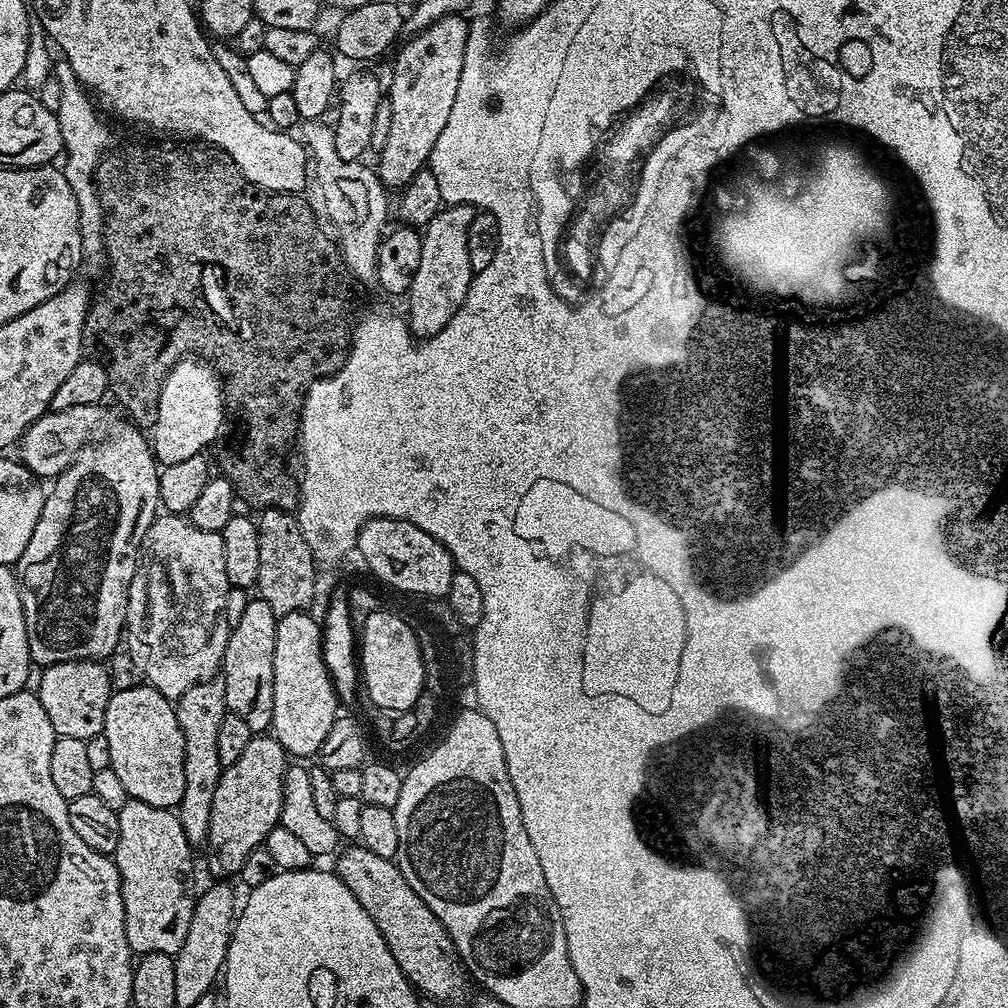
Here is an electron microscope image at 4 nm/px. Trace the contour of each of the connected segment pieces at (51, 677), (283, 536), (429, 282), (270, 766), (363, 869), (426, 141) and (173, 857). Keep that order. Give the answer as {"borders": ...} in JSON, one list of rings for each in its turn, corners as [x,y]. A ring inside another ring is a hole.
{"borders":[[[[75,660],[47,665],[40,676],[38,695],[42,710],[50,717],[57,736],[89,740],[101,735],[106,722],[106,706],[113,694],[112,677],[99,660]]],[[[265,508],[259,513],[258,527],[258,578],[259,599],[265,600],[282,617],[287,612],[311,609],[316,596],[316,571],[318,565],[312,557],[306,538],[302,538],[300,524],[291,511],[282,508]]],[[[450,204],[441,207],[440,213],[423,229],[422,258],[418,261],[414,282],[410,282],[410,290],[406,293],[406,319],[413,337],[436,336],[438,330],[454,318],[458,306],[462,306],[474,275],[466,238],[470,238],[470,222],[474,222],[476,214],[477,209],[471,204]]],[[[271,734],[253,735],[250,746],[242,750],[238,762],[223,769],[218,782],[218,790],[214,790],[214,802],[210,806],[210,830],[206,841],[208,848],[208,868],[216,878],[232,878],[239,873],[242,862],[250,855],[250,850],[261,847],[270,834],[270,830],[280,822],[280,811],[284,801],[284,773],[290,767],[290,757],[276,737]]],[[[362,846],[346,848],[335,857],[337,860],[334,871],[342,882],[346,882],[350,894],[354,894],[354,898],[358,898],[358,902],[362,902],[362,910],[366,910],[366,914],[370,914],[370,918],[374,918],[374,926],[378,926],[382,938],[386,938],[386,946],[390,946],[390,954],[394,954],[394,962],[398,962],[402,974],[406,974],[406,978],[411,982],[413,988],[423,997],[429,996],[432,1000],[462,999],[468,992],[468,984],[470,985],[468,969],[460,960],[460,955],[450,934],[446,934],[446,926],[442,926],[442,922],[438,922],[434,910],[430,910],[430,906],[426,906],[426,902],[422,902],[422,898],[418,898],[418,894],[414,894],[414,890],[410,890],[410,882],[406,882],[406,878],[402,878],[395,860],[378,858],[378,854],[374,854]]],[[[463,15],[442,18],[422,29],[417,36],[407,37],[399,45],[400,53],[392,64],[392,81],[386,84],[390,134],[378,149],[378,173],[388,190],[403,190],[412,181],[414,174],[425,171],[434,150],[434,142],[438,142],[438,134],[442,134],[450,118],[450,109],[458,94],[458,78],[462,78],[462,62],[468,37],[469,21],[464,19]]],[[[130,798],[126,802],[126,806],[122,806],[122,810],[118,812],[118,846],[114,853],[114,859],[118,866],[120,885],[122,886],[122,906],[124,907],[124,921],[126,922],[126,942],[132,947],[133,953],[161,952],[167,956],[175,957],[176,953],[182,950],[182,946],[186,942],[186,930],[190,930],[190,918],[192,917],[192,905],[194,903],[193,897],[191,895],[188,897],[188,875],[192,872],[192,852],[194,852],[193,845],[188,843],[186,830],[182,830],[180,817],[173,809],[150,806],[146,802]]]]}

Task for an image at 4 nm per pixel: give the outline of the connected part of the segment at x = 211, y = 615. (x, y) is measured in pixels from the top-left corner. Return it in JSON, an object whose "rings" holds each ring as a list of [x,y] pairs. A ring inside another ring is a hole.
{"rings":[[[180,514],[157,515],[140,543],[138,563],[128,591],[126,632],[138,649],[145,681],[167,700],[179,700],[190,686],[211,680],[221,671],[230,631],[224,613],[229,587],[223,535],[202,530]]]}

